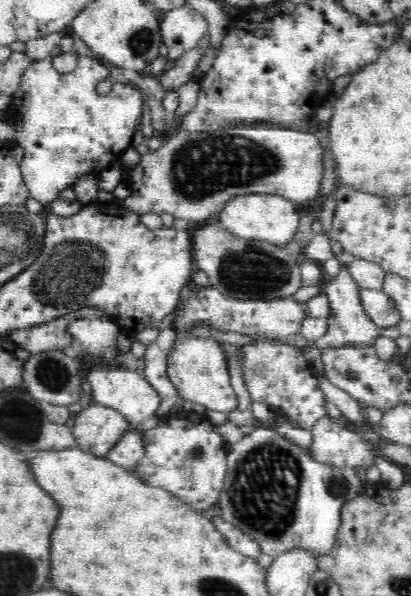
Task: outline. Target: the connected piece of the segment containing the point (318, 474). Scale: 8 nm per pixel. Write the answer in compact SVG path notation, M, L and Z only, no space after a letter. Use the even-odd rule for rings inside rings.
M266 424L254 426L252 433L244 434L240 441L228 446L226 468L217 501L221 519L250 534L260 544L262 553L272 557L288 548L302 546L321 558L333 544L340 523L340 506L362 491L364 481L355 468L318 462L310 449L295 445L291 439Z

